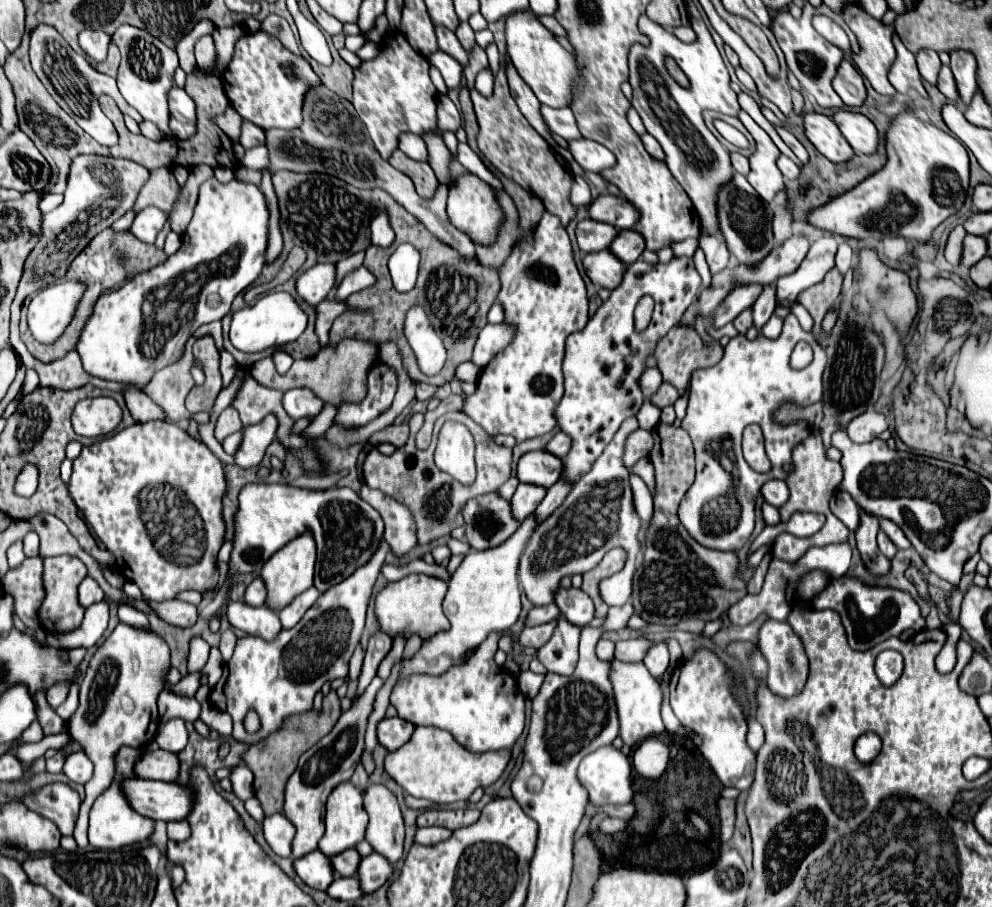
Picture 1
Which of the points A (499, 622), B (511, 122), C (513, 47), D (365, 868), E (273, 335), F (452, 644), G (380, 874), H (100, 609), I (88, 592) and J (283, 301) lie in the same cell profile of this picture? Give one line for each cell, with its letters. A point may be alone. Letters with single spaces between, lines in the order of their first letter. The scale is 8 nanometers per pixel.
A F
B
C
D G
E J
H
I

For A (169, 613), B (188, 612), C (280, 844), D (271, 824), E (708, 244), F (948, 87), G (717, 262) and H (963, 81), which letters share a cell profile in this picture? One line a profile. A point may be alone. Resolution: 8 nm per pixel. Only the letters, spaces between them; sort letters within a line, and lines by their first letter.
A B
C D
E G
F
H

